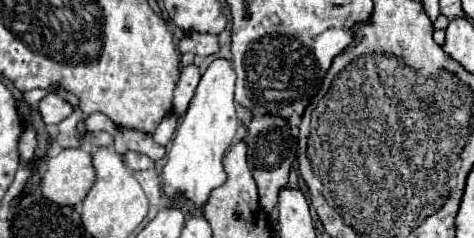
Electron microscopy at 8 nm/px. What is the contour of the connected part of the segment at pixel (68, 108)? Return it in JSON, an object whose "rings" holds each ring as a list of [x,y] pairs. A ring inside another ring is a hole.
{"rings":[[[48,94],[42,102],[40,102],[40,114],[44,118],[44,122],[50,126],[50,128],[56,128],[64,118],[68,118],[74,108],[70,102],[66,102],[62,96],[58,94]]]}

